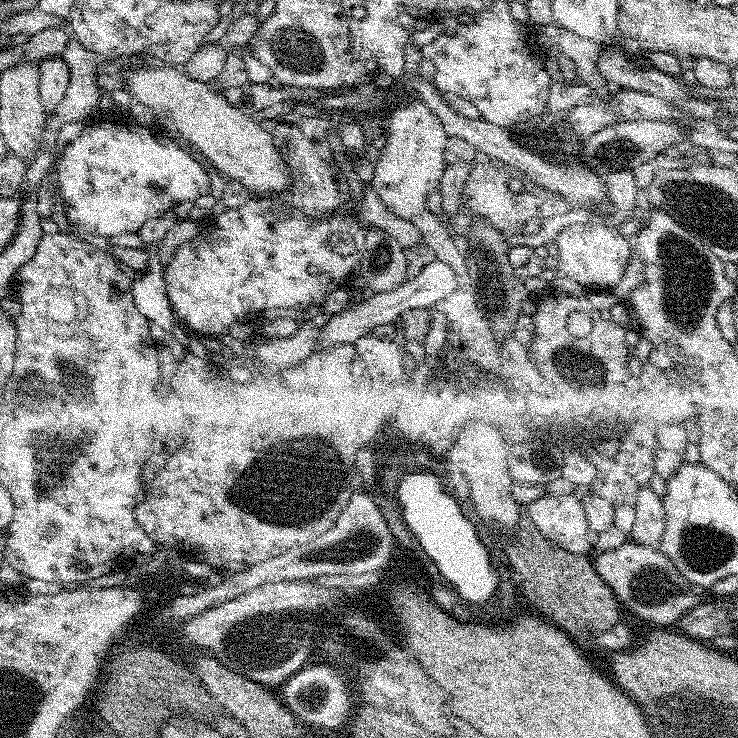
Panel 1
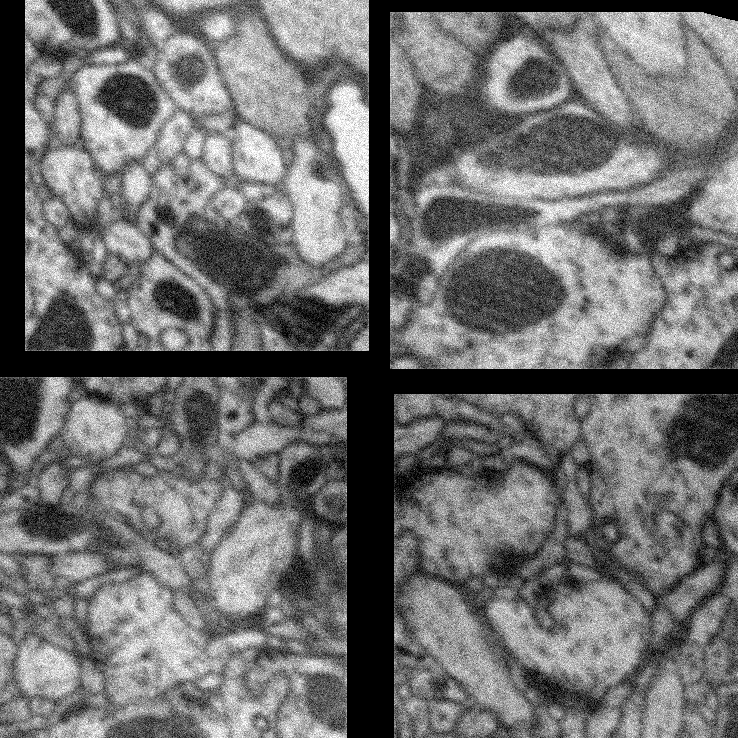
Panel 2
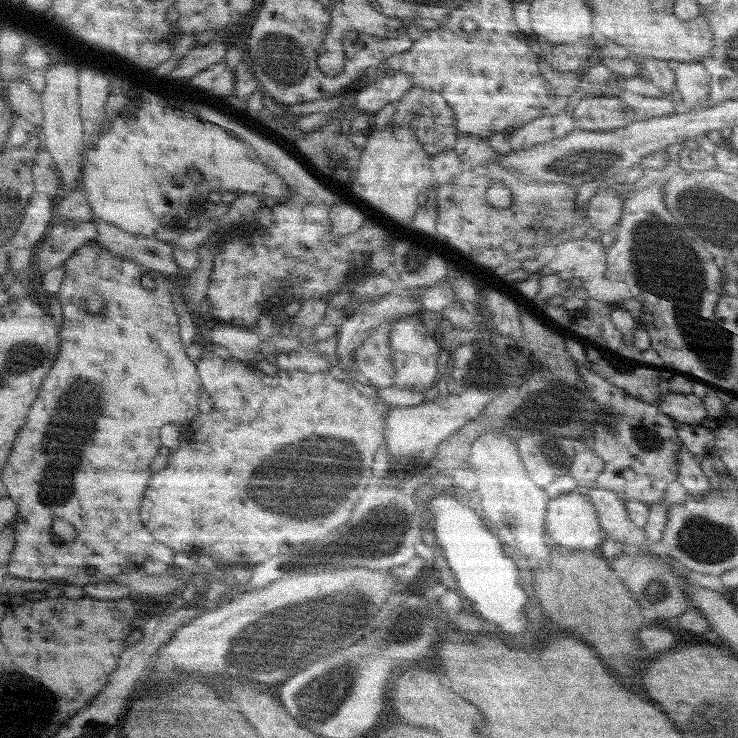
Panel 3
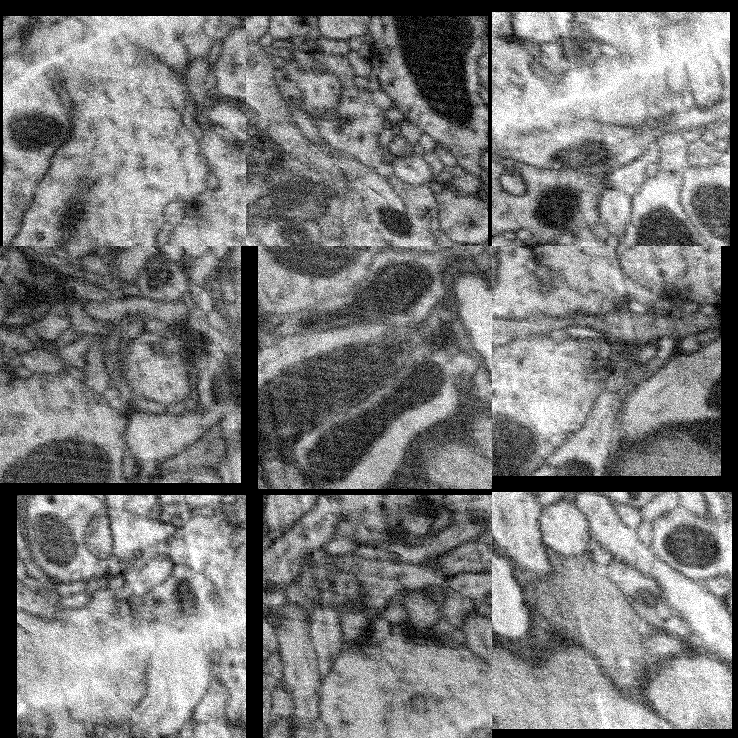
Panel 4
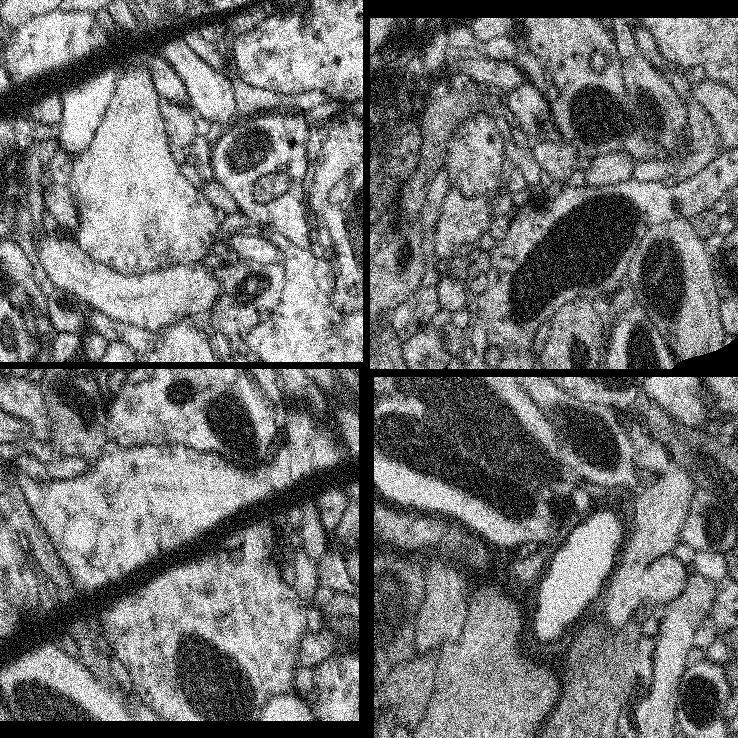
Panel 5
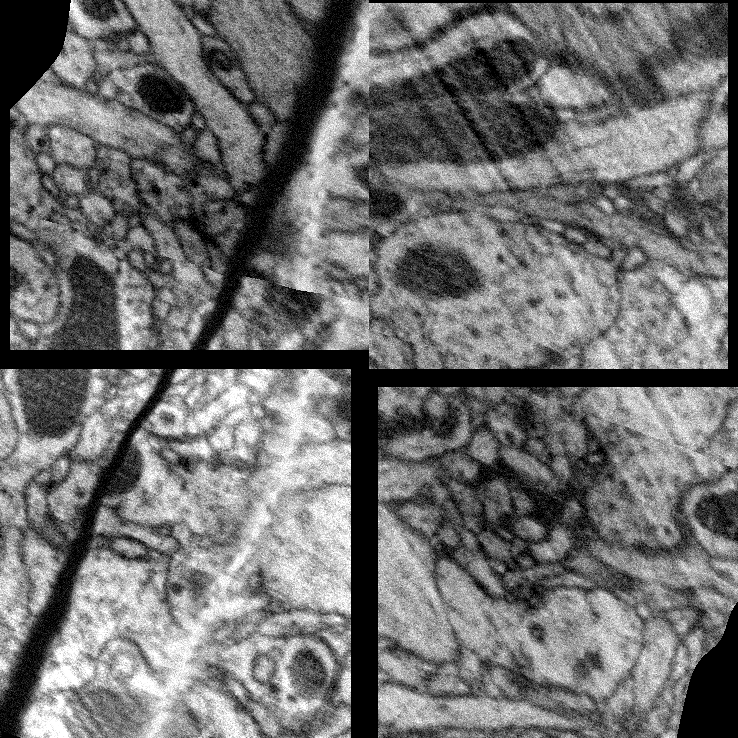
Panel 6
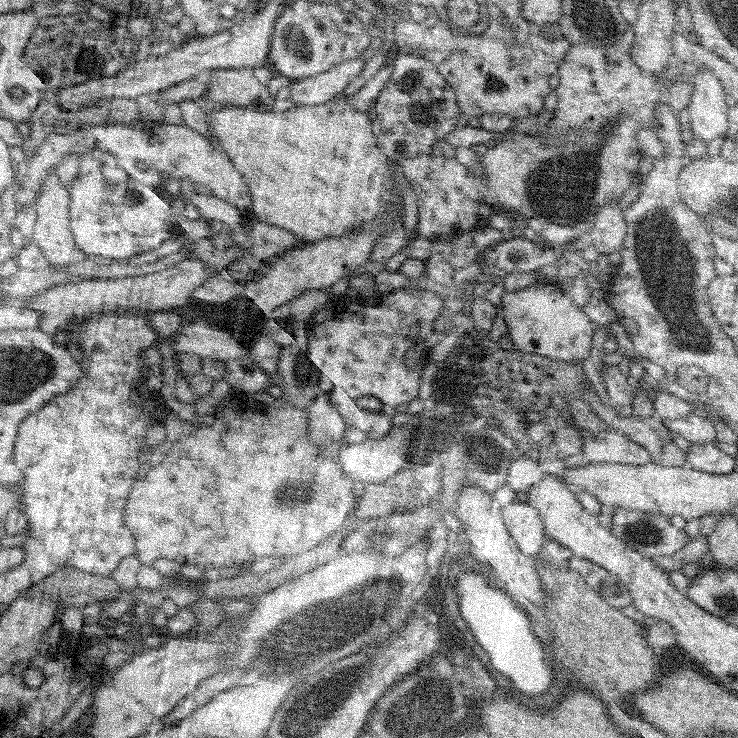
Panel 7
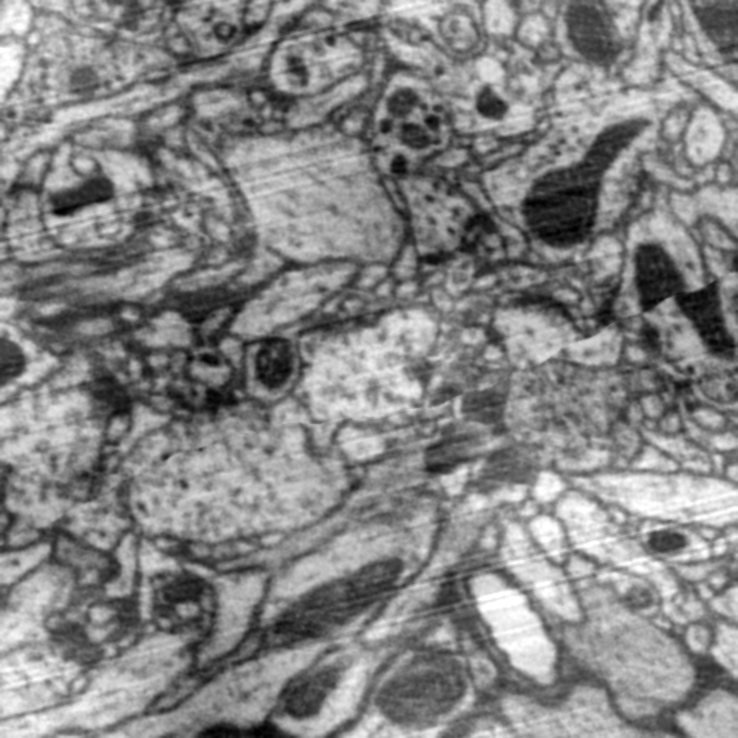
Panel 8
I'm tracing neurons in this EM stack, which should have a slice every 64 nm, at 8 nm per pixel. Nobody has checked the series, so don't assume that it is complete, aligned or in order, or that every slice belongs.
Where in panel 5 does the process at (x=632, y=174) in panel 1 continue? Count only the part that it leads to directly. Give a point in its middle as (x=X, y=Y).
(x=605, y=170)

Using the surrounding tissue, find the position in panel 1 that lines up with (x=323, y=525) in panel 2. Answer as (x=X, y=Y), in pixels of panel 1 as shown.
(x=346, y=220)

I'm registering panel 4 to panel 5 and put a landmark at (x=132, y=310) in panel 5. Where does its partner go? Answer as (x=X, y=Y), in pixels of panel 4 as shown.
(x=178, y=706)

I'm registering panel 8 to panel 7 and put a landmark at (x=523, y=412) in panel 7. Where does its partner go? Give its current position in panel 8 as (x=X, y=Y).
(x=552, y=421)

